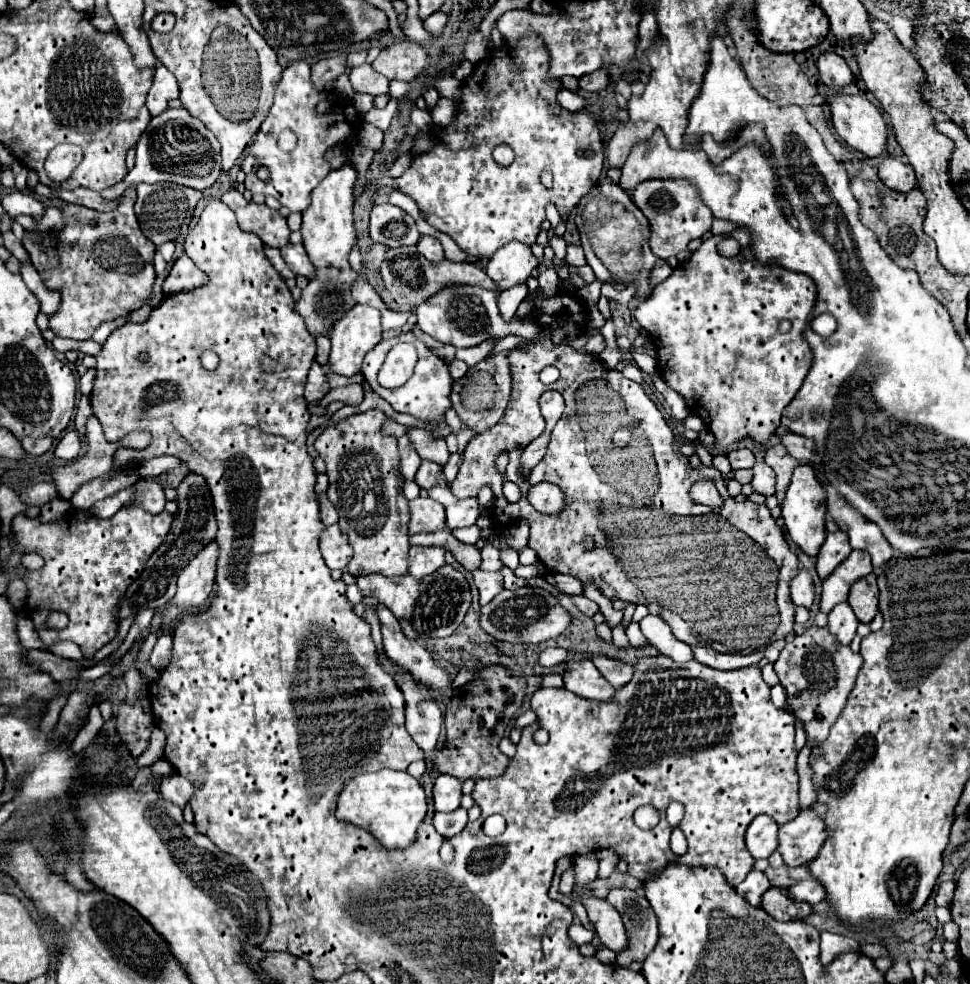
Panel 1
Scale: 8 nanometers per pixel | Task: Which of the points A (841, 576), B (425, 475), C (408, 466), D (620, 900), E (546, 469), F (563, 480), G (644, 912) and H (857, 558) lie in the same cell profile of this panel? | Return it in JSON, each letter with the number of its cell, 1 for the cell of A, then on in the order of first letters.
{"A":1,"B":2,"C":3,"D":4,"E":5,"F":5,"G":4,"H":1}

